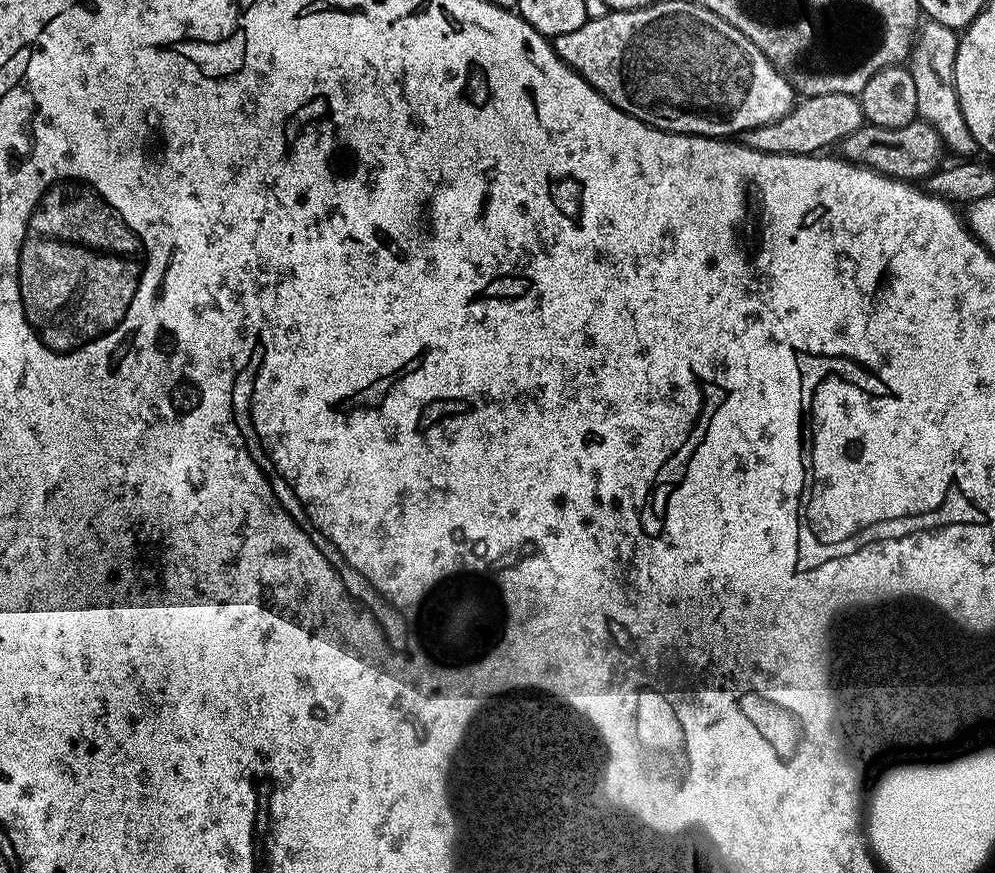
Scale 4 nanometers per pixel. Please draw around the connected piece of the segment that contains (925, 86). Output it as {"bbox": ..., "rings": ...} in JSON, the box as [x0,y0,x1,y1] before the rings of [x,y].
{"bbox":[910,20,977,158],"rings":[[[928,20],[921,23],[916,42],[912,46],[910,67],[914,78],[914,87],[918,93],[919,119],[925,120],[944,140],[949,153],[957,152],[957,157],[968,158],[977,151],[974,138],[970,134],[970,126],[966,126],[966,118],[962,118],[962,106],[958,102],[954,78],[954,58],[958,50],[958,32],[955,28],[947,28],[938,22]]]}

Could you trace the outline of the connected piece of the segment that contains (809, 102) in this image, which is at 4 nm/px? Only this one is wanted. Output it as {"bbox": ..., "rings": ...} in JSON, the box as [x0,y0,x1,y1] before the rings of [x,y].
{"bbox":[742,94,866,156],"rings":[[[818,94],[801,99],[782,118],[766,126],[752,128],[743,133],[742,143],[766,154],[790,154],[791,156],[810,156],[823,153],[831,146],[839,145],[854,130],[863,128],[866,121],[859,99],[850,94]]]}

